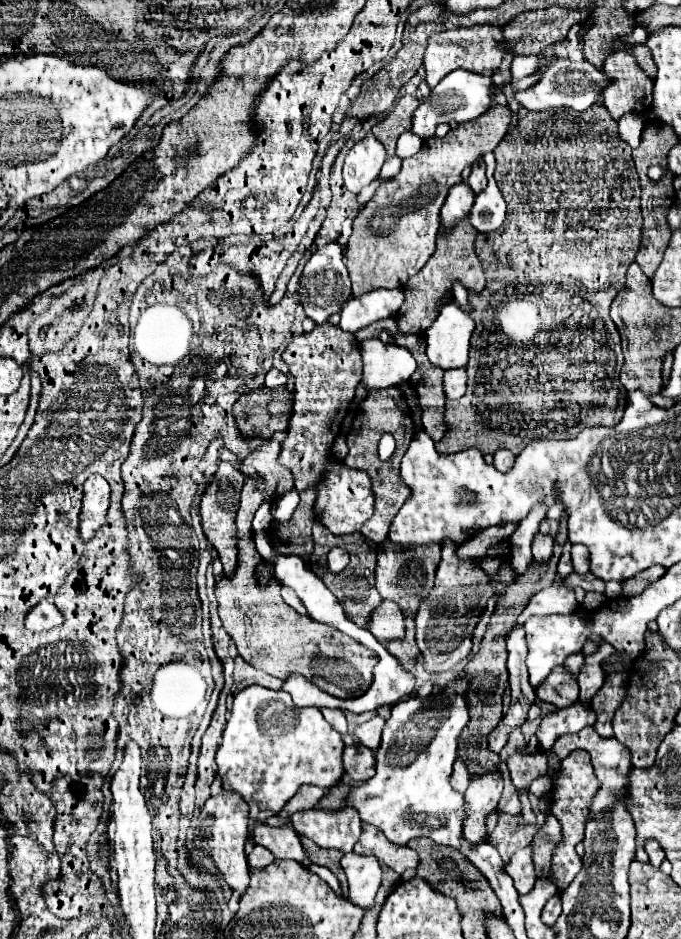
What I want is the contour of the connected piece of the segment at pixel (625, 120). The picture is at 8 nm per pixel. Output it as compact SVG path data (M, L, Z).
M626 114L618 120L620 126L620 138L630 146L630 148L638 148L640 144L640 134L644 128L644 122L638 114Z

